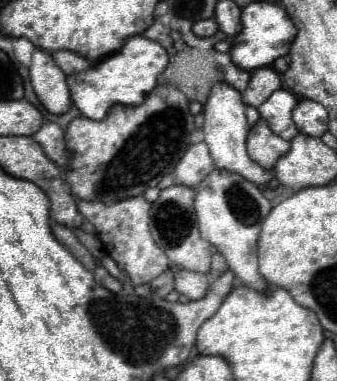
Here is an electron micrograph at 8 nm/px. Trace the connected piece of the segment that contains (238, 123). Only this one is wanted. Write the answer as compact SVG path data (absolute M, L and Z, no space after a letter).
M217 82L213 88L211 88L211 94L203 106L203 134L205 134L205 144L209 146L209 152L211 152L211 158L215 162L217 168L225 168L229 172L237 172L241 174L243 178L251 180L253 184L263 184L263 182L269 182L271 180L271 172L263 170L261 166L257 166L249 156L247 156L247 150L245 150L245 140L247 140L247 132L249 132L249 126L247 126L247 118L245 118L245 110L247 106L243 104L241 100L241 92L235 90L233 86L229 86L227 82Z

